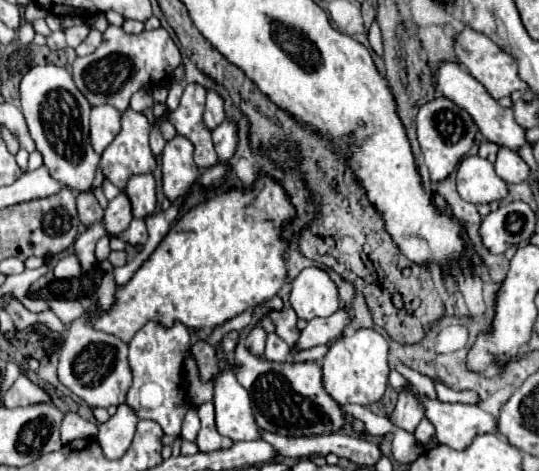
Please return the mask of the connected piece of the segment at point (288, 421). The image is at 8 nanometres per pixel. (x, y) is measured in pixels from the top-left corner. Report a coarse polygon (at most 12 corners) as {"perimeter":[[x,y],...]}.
{"perimeter":[[235,346],[237,380],[263,432],[337,432],[339,404],[315,362]]}

